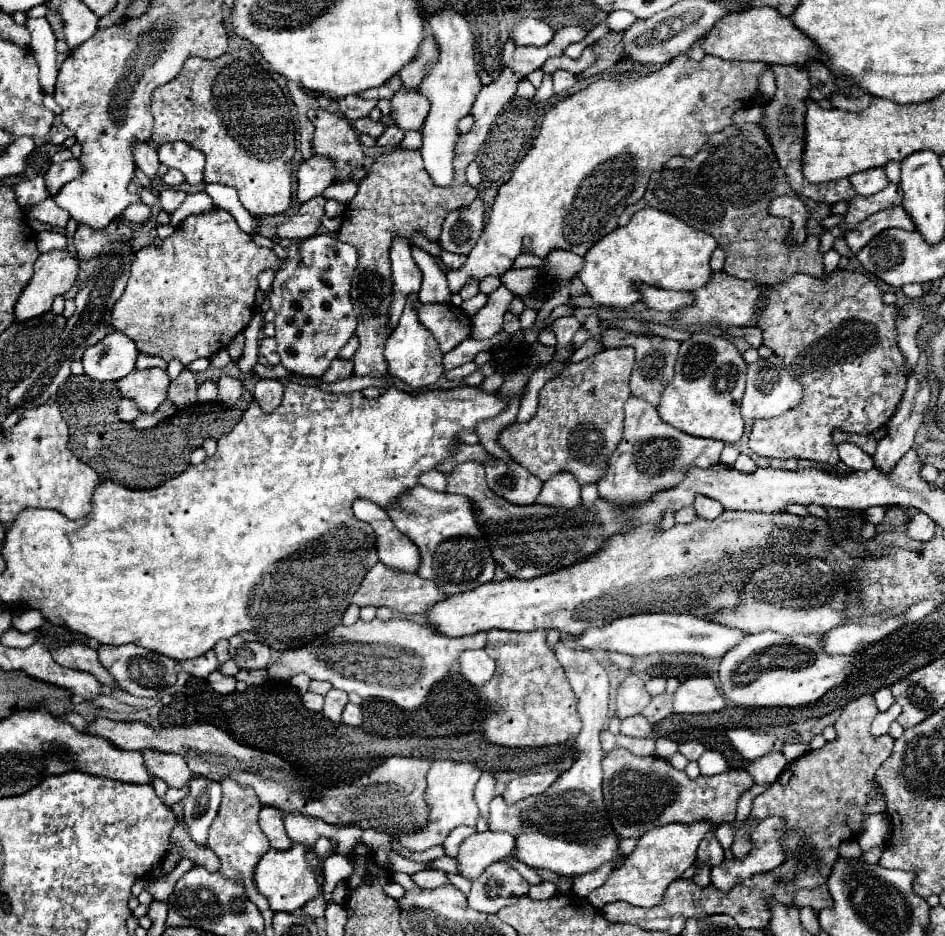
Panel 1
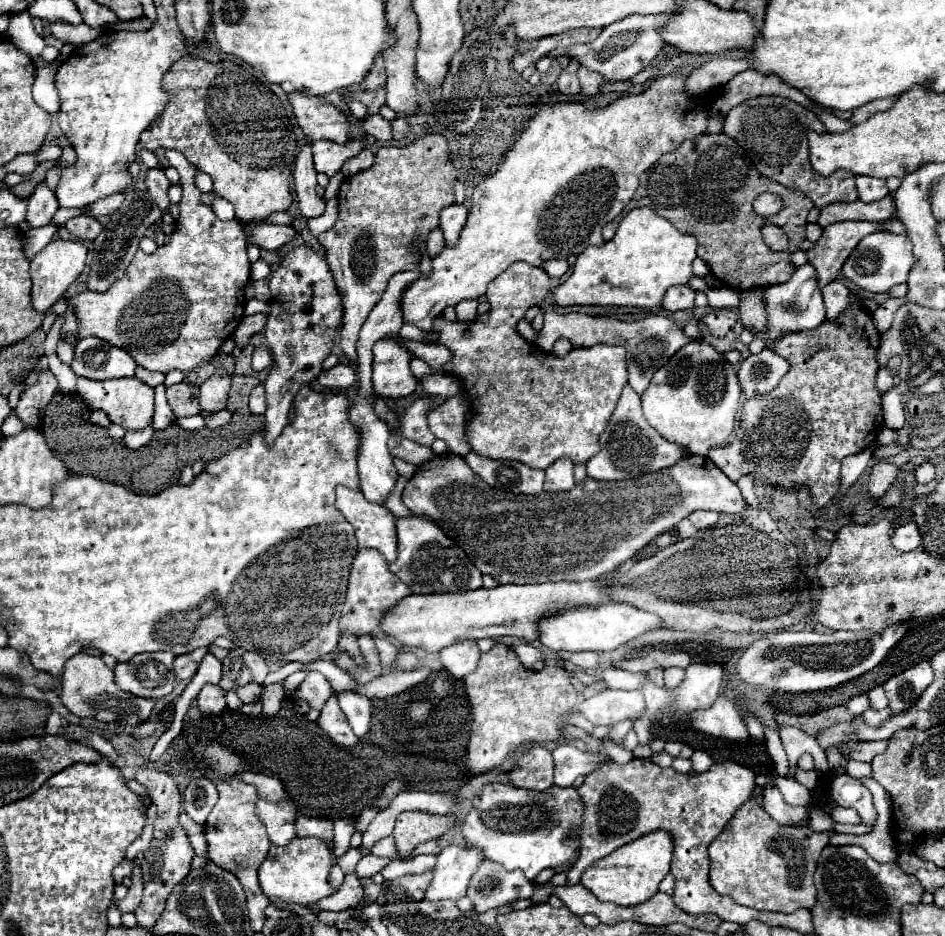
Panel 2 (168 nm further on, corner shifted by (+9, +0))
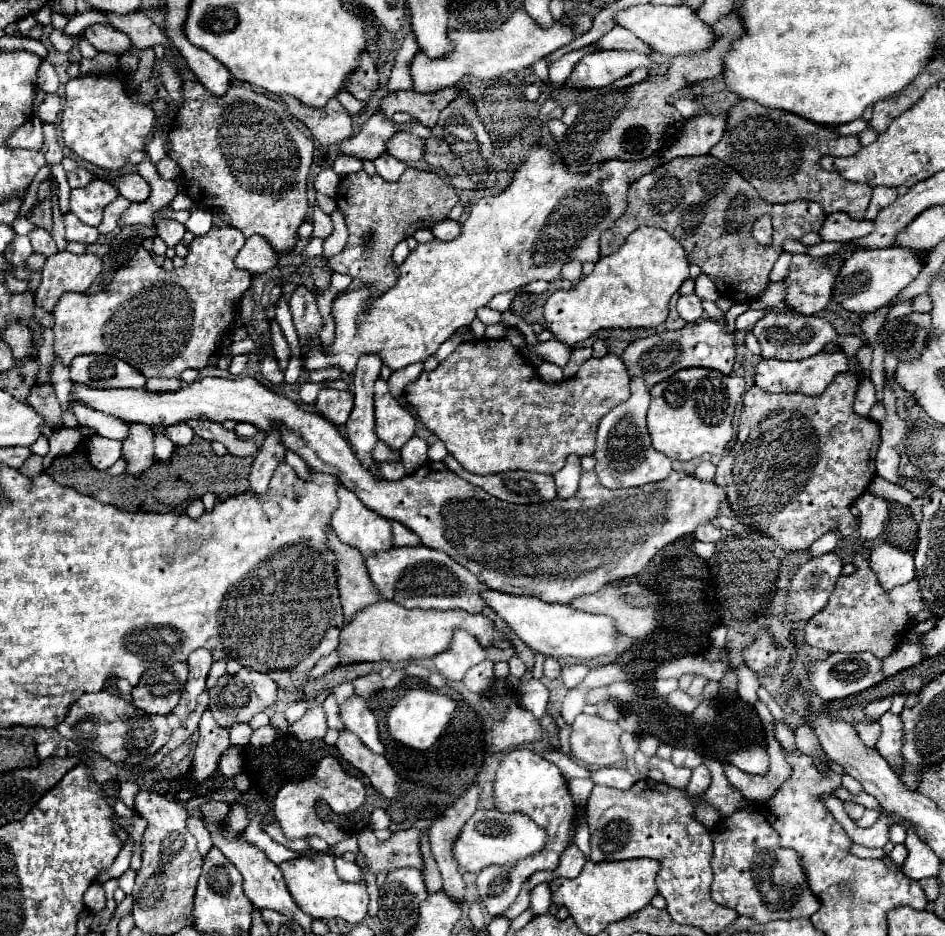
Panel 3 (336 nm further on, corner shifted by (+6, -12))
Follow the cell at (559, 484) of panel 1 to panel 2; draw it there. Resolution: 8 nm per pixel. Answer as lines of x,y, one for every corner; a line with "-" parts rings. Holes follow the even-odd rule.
567,458
557,460
545,470
545,484
543,484
545,492
567,492
573,486
575,486
573,464

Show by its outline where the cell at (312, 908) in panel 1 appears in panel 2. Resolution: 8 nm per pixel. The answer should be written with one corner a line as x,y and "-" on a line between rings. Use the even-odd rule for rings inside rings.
349,874
349,876
345,876
345,882
343,882
341,890
337,890
335,894
317,902
317,908
319,910
343,912
347,908
355,908
361,900
363,900
363,886
361,886
361,882
355,874

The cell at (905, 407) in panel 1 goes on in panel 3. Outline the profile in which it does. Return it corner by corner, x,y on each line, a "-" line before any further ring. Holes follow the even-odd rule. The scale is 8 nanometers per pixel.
862,494
862,498
856,500
856,506
860,508
860,524
858,534
860,540
874,540
884,530
884,522
888,518
888,504
882,498
874,498
872,494

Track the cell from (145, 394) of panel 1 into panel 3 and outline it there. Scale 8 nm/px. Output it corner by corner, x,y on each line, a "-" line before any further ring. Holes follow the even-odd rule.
132,424
130,436
122,442
122,458
126,460
126,472
130,476
142,476
156,462
150,426

